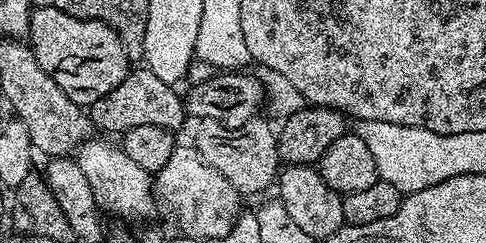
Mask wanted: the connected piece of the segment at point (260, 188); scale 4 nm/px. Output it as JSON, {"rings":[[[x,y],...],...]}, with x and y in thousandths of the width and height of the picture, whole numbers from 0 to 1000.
{"rings":[[[543,486],[508,494],[488,527],[471,527],[467,510],[451,510],[438,494],[414,494],[401,514],[403,580],[399,605],[412,646],[432,679],[465,749],[486,770],[488,790],[543,790],[562,770],[580,663],[568,613],[568,543],[543,498]]]}

